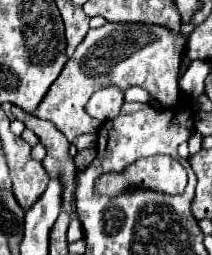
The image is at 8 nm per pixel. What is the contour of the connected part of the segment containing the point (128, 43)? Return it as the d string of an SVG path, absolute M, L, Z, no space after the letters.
M107 23L99 29L89 29L83 43L77 47L73 57L65 63L65 69L61 71L61 77L57 77L57 81L53 81L53 85L49 87L49 93L41 99L41 105L37 105L37 109L31 115L39 117L39 119L45 119L45 121L51 121L69 141L73 141L77 135L97 133L97 129L101 127L101 123L97 119L93 119L85 113L85 105L95 91L99 91L103 87L109 87L109 85L115 85L123 91L127 87L133 87L133 85L143 87L145 91L149 91L159 101L161 107L173 109L177 105L177 99L179 99L177 73L179 73L179 63L181 63L183 53L185 53L185 43L187 43L187 37L173 35L169 29L159 27L159 25Z

